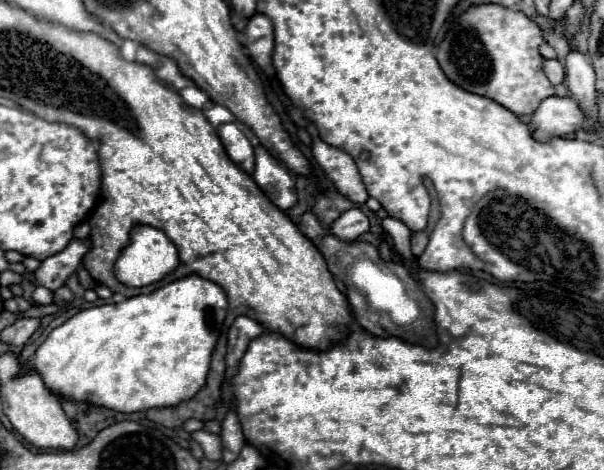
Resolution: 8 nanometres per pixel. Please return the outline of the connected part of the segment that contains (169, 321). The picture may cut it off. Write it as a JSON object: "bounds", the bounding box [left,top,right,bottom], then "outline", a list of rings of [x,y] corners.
{"bounds":[25,274,227,412],"outline":[[[189,274],[157,288],[155,292],[139,294],[119,304],[103,304],[77,312],[47,336],[25,368],[37,370],[55,394],[75,402],[93,402],[117,412],[175,406],[203,388],[211,352],[223,328],[225,310],[227,296],[223,288],[211,280],[199,278],[197,274]]]}

